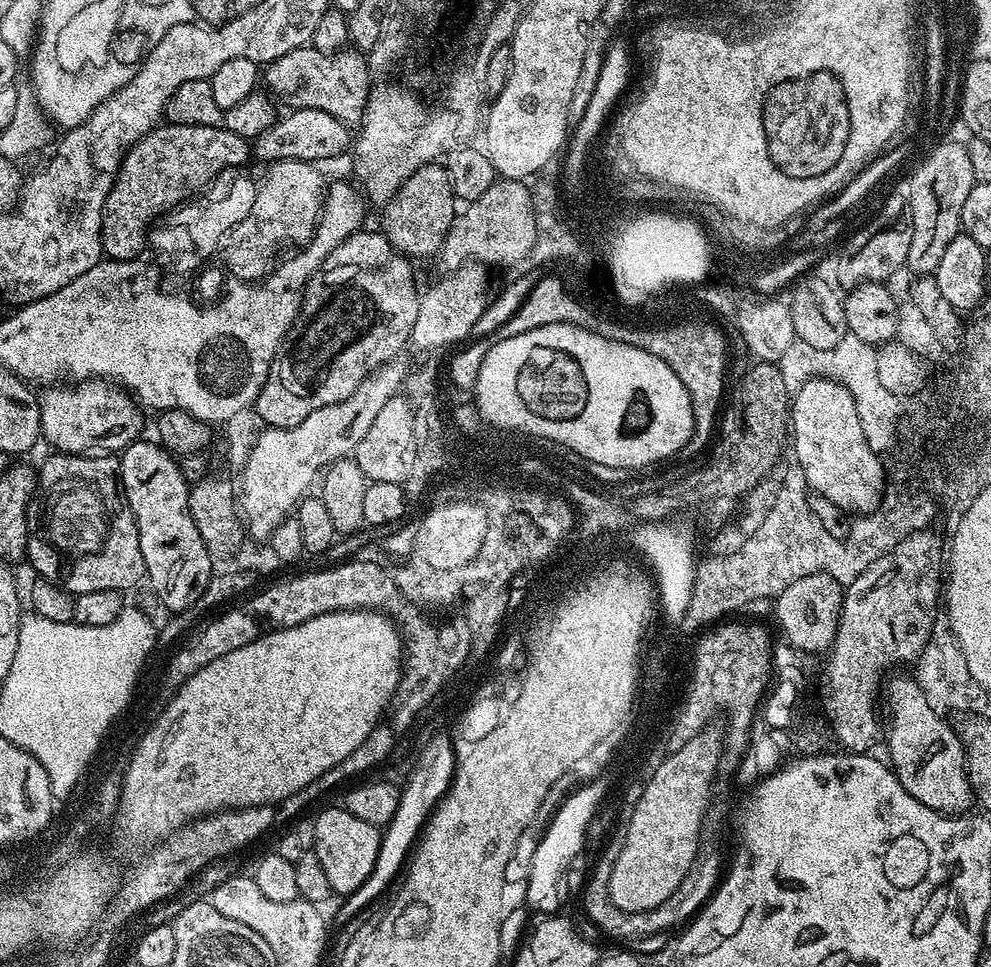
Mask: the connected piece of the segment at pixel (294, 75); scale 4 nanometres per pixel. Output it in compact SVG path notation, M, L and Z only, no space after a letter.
M305 46L270 61L263 69L262 84L281 105L285 104L285 109L325 111L347 126L356 126L363 121L368 107L370 67L367 59L356 50L322 53Z

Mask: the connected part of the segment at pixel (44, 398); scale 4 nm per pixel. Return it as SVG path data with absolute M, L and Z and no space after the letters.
M97 378L81 380L75 386L48 386L39 393L38 399L43 439L48 439L57 453L69 456L119 454L127 445L141 439L145 413L118 384Z

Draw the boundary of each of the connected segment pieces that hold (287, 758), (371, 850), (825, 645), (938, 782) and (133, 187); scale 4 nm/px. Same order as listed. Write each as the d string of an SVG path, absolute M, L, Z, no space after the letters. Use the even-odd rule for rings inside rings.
M349 610L347 612L324 612L321 616L310 618L293 628L283 628L277 632L267 632L254 642L241 646L238 650L230 650L230 654L222 654L222 658L214 658L210 666L202 666L190 679L180 687L176 696L165 706L164 711L151 721L152 729L140 740L130 755L135 763L131 764L126 789L119 793L124 800L124 812L121 812L121 823L128 833L137 837L154 837L169 830L169 827L187 820L196 812L217 808L220 804L228 804L232 809L258 807L260 804L276 806L281 800L289 798L308 783L343 762L354 750L366 742L373 728L380 723L386 709L391 705L396 688L399 686L402 671L402 639L398 628L384 617L380 610Z
M344 807L324 808L311 821L314 832L312 847L322 862L322 870L326 870L326 882L330 882L333 893L343 898L358 890L376 865L380 853L381 829L370 826L370 822L362 822L362 818L354 818Z
M818 572L809 577L798 578L784 588L775 598L774 618L785 641L803 653L823 653L831 647L836 638L843 600L840 581L826 572Z
M911 675L896 676L889 682L888 704L892 707L892 729L888 732L887 759L900 785L914 799L935 812L967 813L971 809L968 807L974 804L974 797L960 737L940 721L941 713L924 696Z
M165 123L148 132L137 144L133 144L120 162L120 170L115 173L112 188L104 203L100 241L104 247L103 255L109 260L135 260L146 248L146 237L153 227L155 216L163 212L171 213L175 204L180 204L191 192L199 193L215 180L219 172L228 168L240 168L250 160L250 144L244 137L226 130L223 126L182 126Z

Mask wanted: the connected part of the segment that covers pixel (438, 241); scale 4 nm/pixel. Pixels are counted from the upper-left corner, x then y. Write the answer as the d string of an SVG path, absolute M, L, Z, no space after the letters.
M439 163L424 164L414 172L395 192L390 202L381 207L380 230L393 248L401 255L409 258L415 256L430 256L434 252L439 253L443 247L446 234L456 217L456 199L452 193L452 184L449 182L447 169Z

